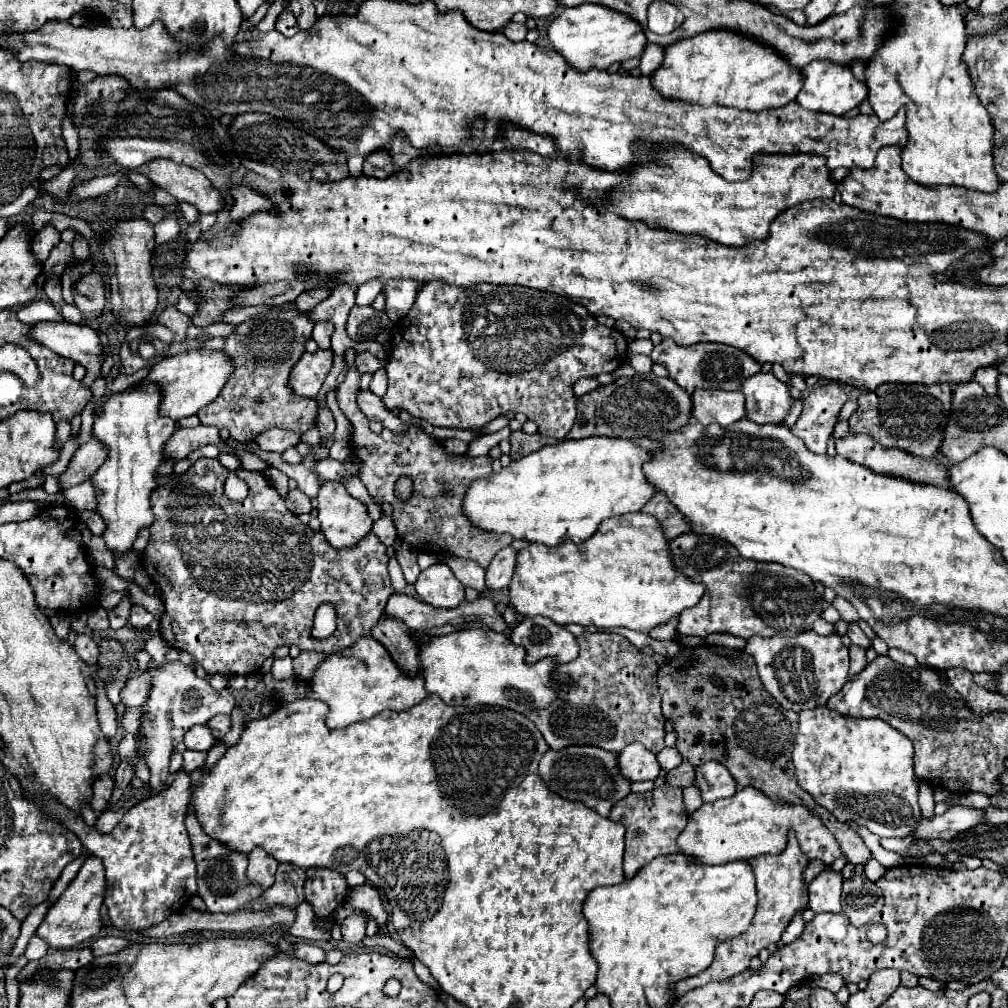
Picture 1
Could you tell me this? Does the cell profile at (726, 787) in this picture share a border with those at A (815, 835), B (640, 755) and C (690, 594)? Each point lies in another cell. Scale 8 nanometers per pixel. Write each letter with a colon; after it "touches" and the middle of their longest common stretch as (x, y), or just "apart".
A: touches (721, 798)
B: apart
C: apart

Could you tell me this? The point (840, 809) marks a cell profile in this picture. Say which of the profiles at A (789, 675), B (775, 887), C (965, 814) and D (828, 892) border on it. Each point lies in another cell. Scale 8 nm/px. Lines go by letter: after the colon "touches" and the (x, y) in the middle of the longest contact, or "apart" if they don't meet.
A: touches (812, 708)
B: apart
C: touches (915, 825)
D: apart

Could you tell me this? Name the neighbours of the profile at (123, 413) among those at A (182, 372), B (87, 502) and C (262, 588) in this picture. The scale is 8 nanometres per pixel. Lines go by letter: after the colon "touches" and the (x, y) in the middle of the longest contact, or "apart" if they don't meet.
A: touches (159, 402)
B: touches (96, 495)
C: touches (151, 505)

